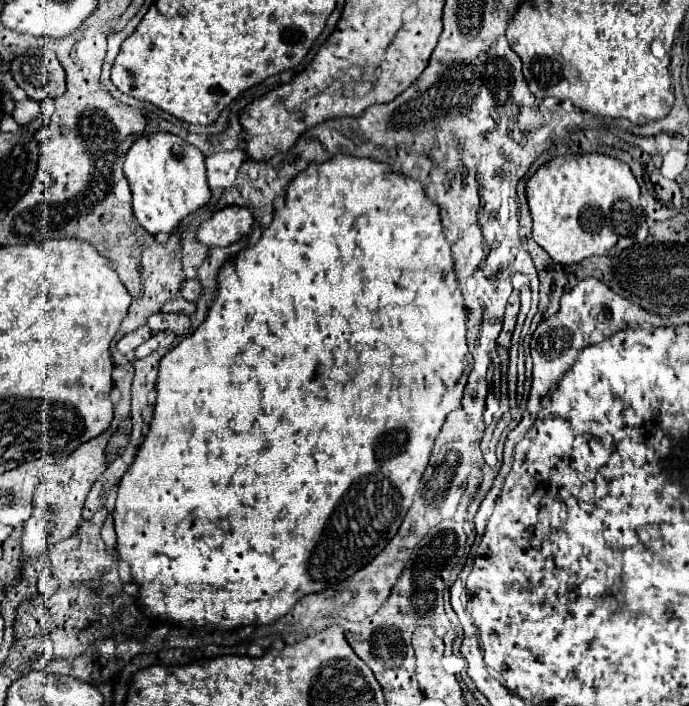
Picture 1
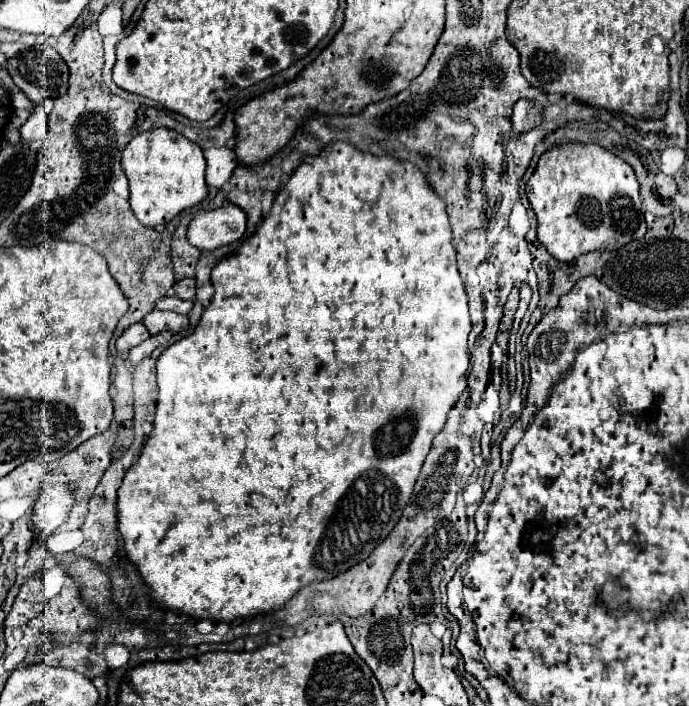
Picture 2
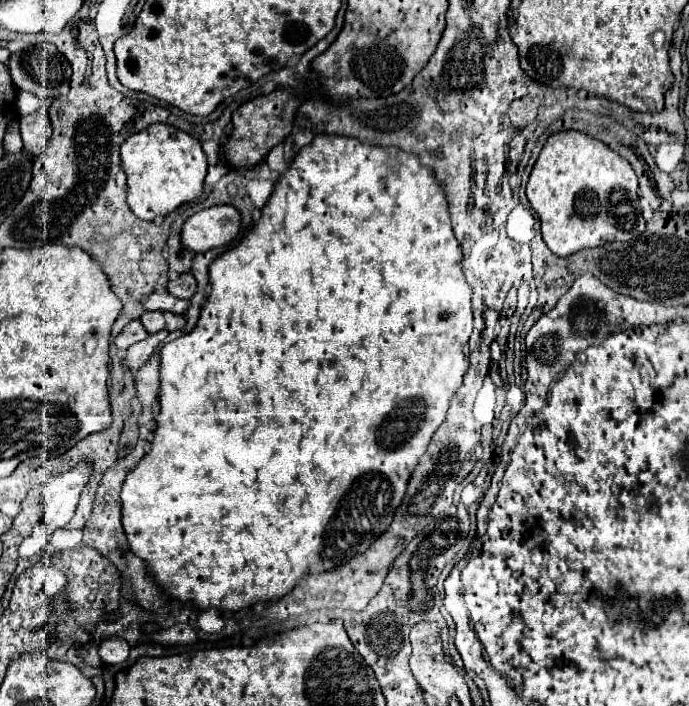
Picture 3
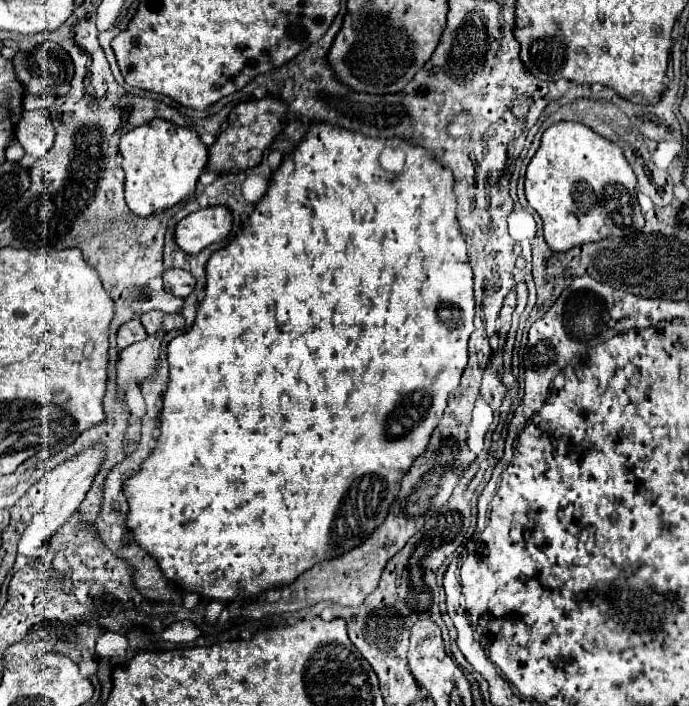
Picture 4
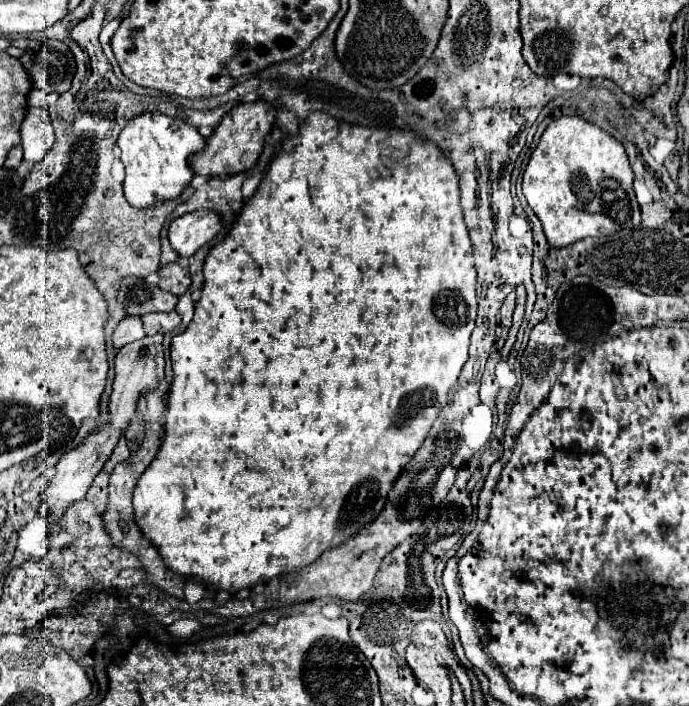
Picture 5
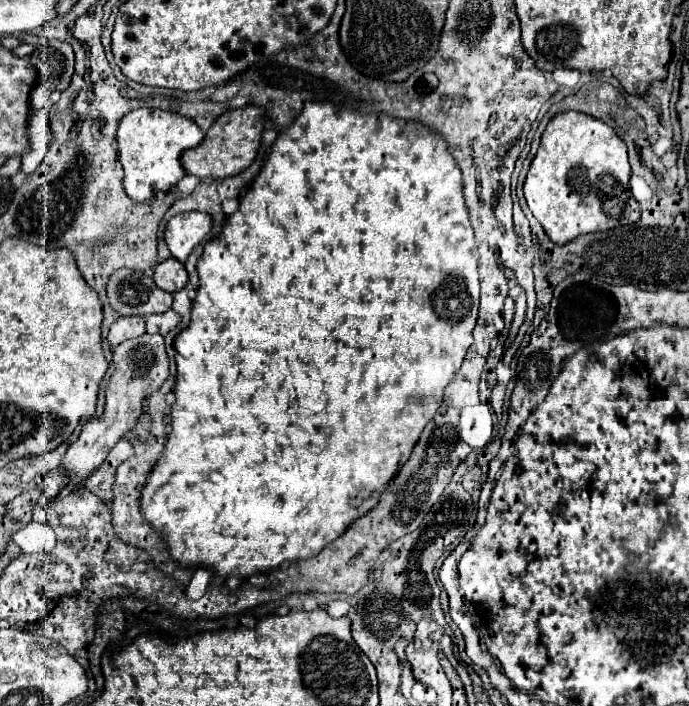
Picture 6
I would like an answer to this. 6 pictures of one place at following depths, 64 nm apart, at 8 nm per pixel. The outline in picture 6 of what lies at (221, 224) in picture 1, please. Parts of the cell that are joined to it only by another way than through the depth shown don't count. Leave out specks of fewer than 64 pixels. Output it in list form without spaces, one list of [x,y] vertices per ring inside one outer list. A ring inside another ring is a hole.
[[[188,212],[184,216],[170,218],[164,230],[164,242],[178,262],[186,262],[188,254],[196,244],[200,244],[210,232],[212,220],[204,212]]]

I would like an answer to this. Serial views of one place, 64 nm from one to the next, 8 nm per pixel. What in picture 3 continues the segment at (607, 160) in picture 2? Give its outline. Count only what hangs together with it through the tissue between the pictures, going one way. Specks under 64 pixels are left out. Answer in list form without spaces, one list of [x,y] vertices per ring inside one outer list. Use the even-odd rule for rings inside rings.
[[[560,130],[548,136],[528,176],[526,196],[540,216],[546,246],[560,258],[600,242],[632,240],[646,230],[638,204],[638,180],[628,160],[578,130]]]

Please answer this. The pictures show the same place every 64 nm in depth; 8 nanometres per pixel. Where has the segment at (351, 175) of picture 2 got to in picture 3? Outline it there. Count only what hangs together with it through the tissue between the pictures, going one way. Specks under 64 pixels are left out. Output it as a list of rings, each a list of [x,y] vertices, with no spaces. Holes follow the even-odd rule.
[[[316,134],[314,140],[292,158],[288,170],[280,176],[280,180],[274,186],[272,196],[260,210],[260,218],[256,220],[254,228],[246,232],[246,236],[238,242],[238,246],[226,250],[224,254],[216,256],[216,260],[212,260],[212,264],[208,268],[212,290],[206,298],[206,304],[202,306],[202,312],[200,312],[200,318],[198,318],[194,330],[186,336],[178,336],[176,340],[168,342],[162,348],[162,352],[160,352],[160,356],[162,356],[162,370],[160,370],[160,378],[162,378],[160,404],[162,404],[162,408],[160,408],[160,416],[156,418],[152,448],[140,460],[140,464],[126,476],[122,492],[120,492],[122,526],[128,536],[128,544],[130,544],[132,552],[136,552],[136,556],[140,556],[142,560],[148,560],[148,568],[152,568],[152,572],[156,572],[156,580],[160,580],[160,586],[172,598],[178,598],[182,602],[192,602],[200,610],[218,608],[222,612],[236,612],[242,608],[250,608],[252,604],[256,604],[260,600],[276,600],[276,598],[284,596],[286,592],[290,592],[294,588],[294,584],[298,584],[304,576],[308,576],[312,572],[324,572],[324,570],[334,568],[336,564],[342,564],[344,560],[364,552],[372,544],[372,540],[376,540],[376,536],[380,536],[380,532],[384,532],[384,528],[388,528],[388,524],[394,518],[396,508],[400,506],[400,500],[404,498],[404,488],[408,484],[408,476],[412,474],[412,468],[416,468],[418,458],[426,452],[432,434],[444,422],[450,398],[462,386],[464,372],[468,370],[468,338],[472,332],[472,304],[470,304],[472,288],[464,276],[462,258],[464,258],[462,246],[452,232],[452,220],[450,220],[450,210],[448,210],[448,200],[444,194],[444,188],[436,180],[432,170],[428,170],[424,164],[420,164],[420,158],[416,154],[404,152],[400,166],[396,170],[392,170],[386,166],[386,150],[382,146],[372,146],[372,144],[360,142],[358,138],[340,136],[340,134],[320,134],[320,136]]]

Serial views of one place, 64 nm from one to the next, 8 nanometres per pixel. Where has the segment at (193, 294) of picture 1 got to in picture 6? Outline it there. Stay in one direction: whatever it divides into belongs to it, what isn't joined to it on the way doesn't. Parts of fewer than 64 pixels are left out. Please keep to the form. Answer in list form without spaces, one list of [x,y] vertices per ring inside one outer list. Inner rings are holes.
[[[168,258],[160,264],[156,264],[154,282],[158,288],[162,288],[166,292],[176,292],[176,290],[184,288],[184,284],[188,282],[188,274],[186,274],[186,268],[178,260]]]

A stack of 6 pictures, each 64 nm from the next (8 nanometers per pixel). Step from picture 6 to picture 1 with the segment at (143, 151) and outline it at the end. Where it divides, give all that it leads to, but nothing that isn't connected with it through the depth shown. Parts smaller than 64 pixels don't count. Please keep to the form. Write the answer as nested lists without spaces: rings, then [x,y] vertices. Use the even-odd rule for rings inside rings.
[[[170,132],[140,136],[126,152],[124,174],[132,190],[134,216],[150,234],[170,234],[182,218],[196,212],[210,200],[204,154],[196,146]]]

